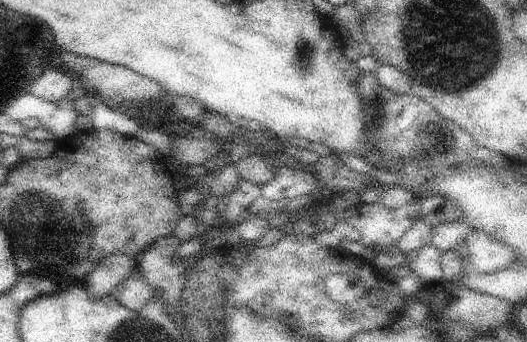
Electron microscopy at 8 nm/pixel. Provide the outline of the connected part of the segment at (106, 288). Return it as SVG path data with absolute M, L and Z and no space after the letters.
M112 253L101 263L97 263L97 267L86 279L89 295L93 295L93 299L101 299L105 295L110 295L115 287L121 287L135 269L135 259L131 259L125 253Z

